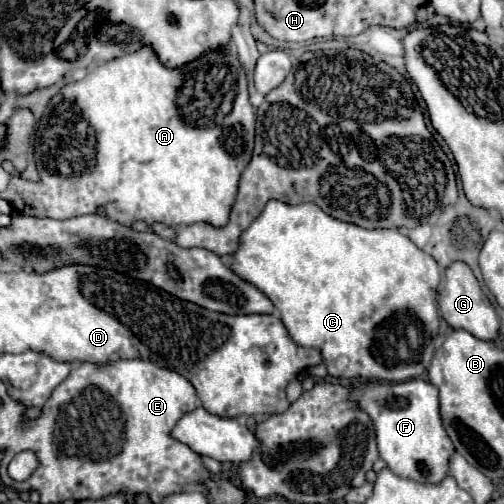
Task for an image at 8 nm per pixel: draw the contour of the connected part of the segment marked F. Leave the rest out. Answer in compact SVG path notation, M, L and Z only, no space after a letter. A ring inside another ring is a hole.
M408 379L404 383L382 383L382 381L356 381L350 385L350 399L356 403L356 409L370 415L376 429L378 453L386 461L388 469L400 477L414 479L420 483L438 483L448 475L448 459L454 451L452 441L448 439L440 411L438 411L438 389L424 379Z

